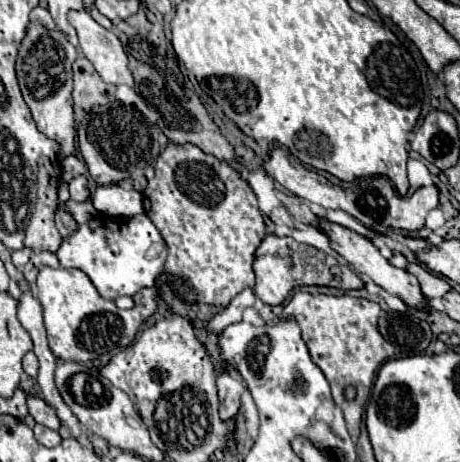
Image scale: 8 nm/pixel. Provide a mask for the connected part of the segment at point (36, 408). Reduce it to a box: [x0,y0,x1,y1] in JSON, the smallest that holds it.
[28,396,62,432]

